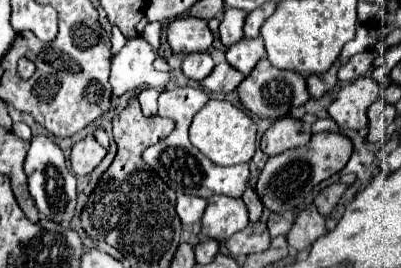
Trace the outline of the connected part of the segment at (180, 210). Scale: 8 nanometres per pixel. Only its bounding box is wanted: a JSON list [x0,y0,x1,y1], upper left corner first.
[177,195,207,225]

